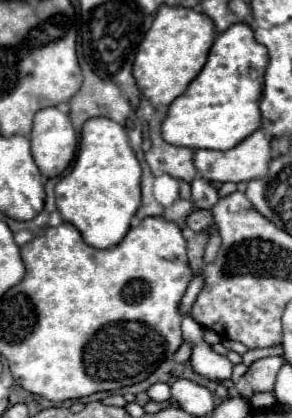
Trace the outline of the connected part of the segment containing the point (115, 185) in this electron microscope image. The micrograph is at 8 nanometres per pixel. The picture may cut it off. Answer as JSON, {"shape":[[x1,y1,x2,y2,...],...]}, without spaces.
{"shape":[[89,118,83,124,77,160,71,172,63,176,61,182,55,186,55,200,57,200,57,210,61,212,61,218,73,224,89,246,111,248,123,240,123,236,131,226,131,218,135,216,141,204,141,166,133,148,129,146,127,132,121,124,109,118]]}

